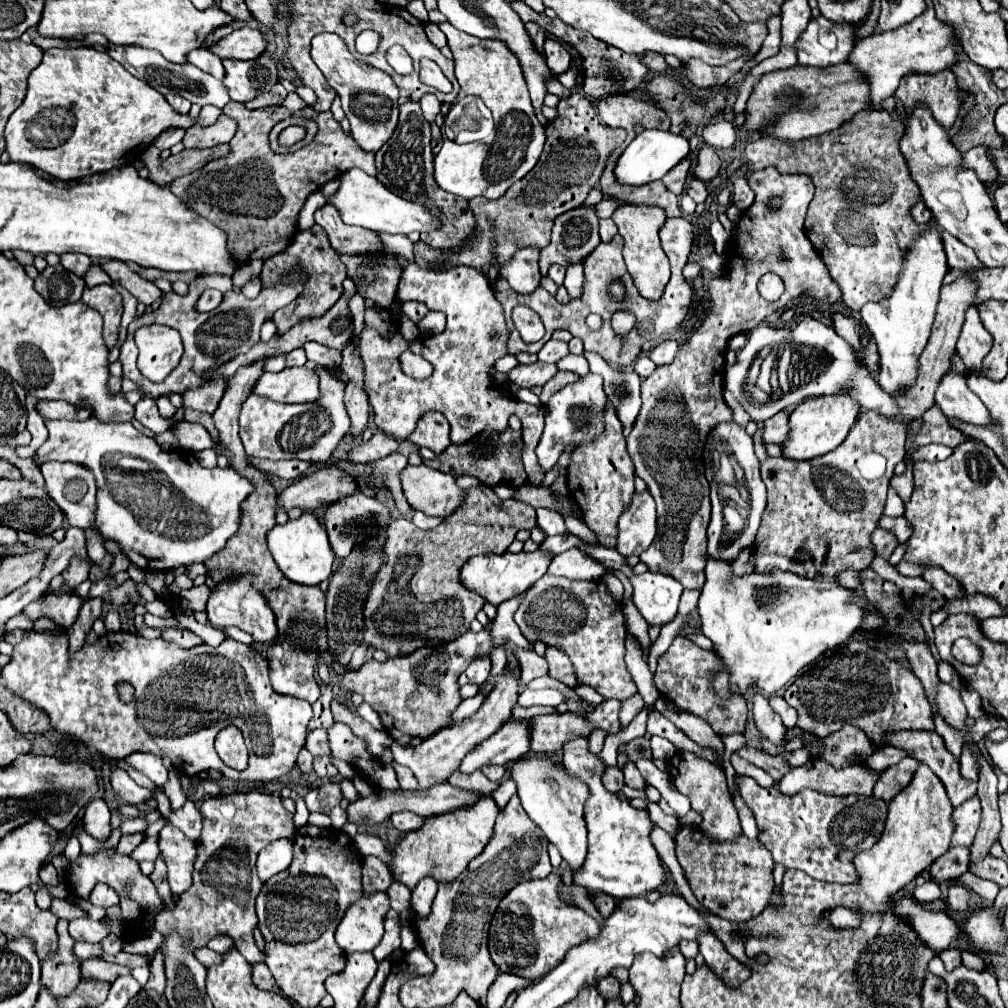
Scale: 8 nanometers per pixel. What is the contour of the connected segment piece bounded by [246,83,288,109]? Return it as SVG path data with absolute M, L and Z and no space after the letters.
M276 83L268 93L264 93L262 97L256 97L254 101L248 101L246 103L246 107L248 109L256 109L256 107L268 107L268 105L280 105L284 99L286 99L286 95L288 95L288 91L280 85L280 83Z

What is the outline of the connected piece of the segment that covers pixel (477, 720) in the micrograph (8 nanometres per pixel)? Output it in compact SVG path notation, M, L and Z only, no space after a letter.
M504 673L498 681L492 683L482 707L472 717L464 719L460 725L442 729L440 733L426 739L418 747L404 747L400 743L392 743L390 751L394 753L394 761L412 769L412 773L418 779L418 789L430 789L432 785L448 781L448 777L458 769L460 761L464 759L464 753L468 753L468 749L472 749L476 741L484 741L484 737L490 737L492 733L496 733L496 729L500 729L512 717L512 707L516 699L518 699L518 681L512 673Z

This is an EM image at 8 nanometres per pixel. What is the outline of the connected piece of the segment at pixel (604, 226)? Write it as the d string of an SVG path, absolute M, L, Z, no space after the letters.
M612 219L600 221L600 237L602 237L602 241L610 241L616 233L618 233L616 231L616 223Z

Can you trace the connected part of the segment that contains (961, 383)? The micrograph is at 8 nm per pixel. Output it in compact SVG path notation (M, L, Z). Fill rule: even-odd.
M946 373L936 389L934 403L946 417L956 417L970 425L988 425L988 409L968 389L964 375Z

